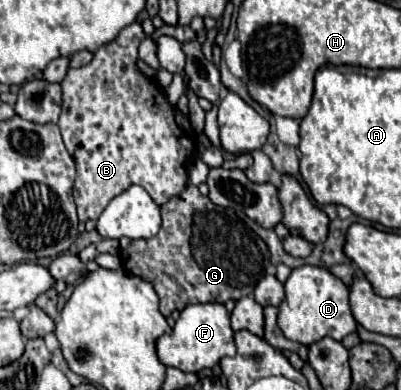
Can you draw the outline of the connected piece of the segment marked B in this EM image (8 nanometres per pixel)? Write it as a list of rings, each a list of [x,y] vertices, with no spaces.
[[[141,22],[129,24],[111,44],[99,48],[89,64],[71,68],[61,80],[63,106],[57,124],[61,128],[61,136],[65,138],[65,146],[77,164],[73,196],[81,222],[97,220],[105,206],[131,184],[143,186],[159,206],[163,206],[169,198],[181,194],[189,184],[187,166],[193,160],[195,144],[191,136],[185,136],[183,132],[183,114],[173,108],[163,88],[137,68],[137,48],[143,38],[145,32]]]

